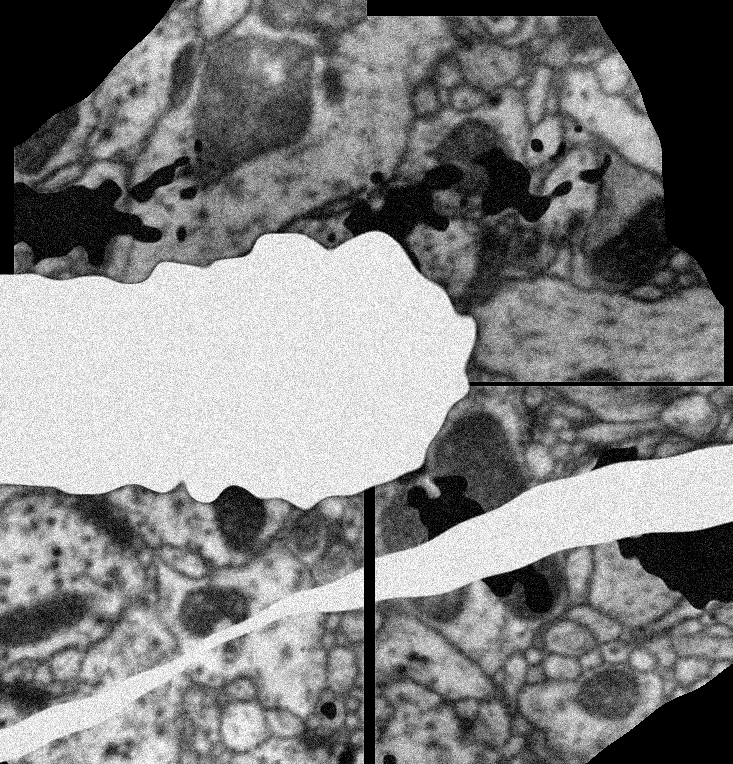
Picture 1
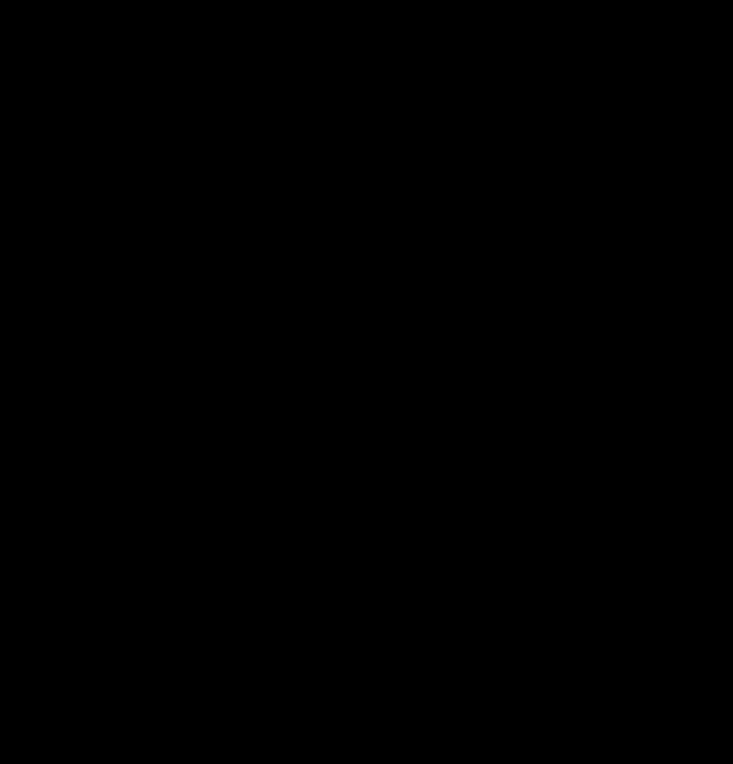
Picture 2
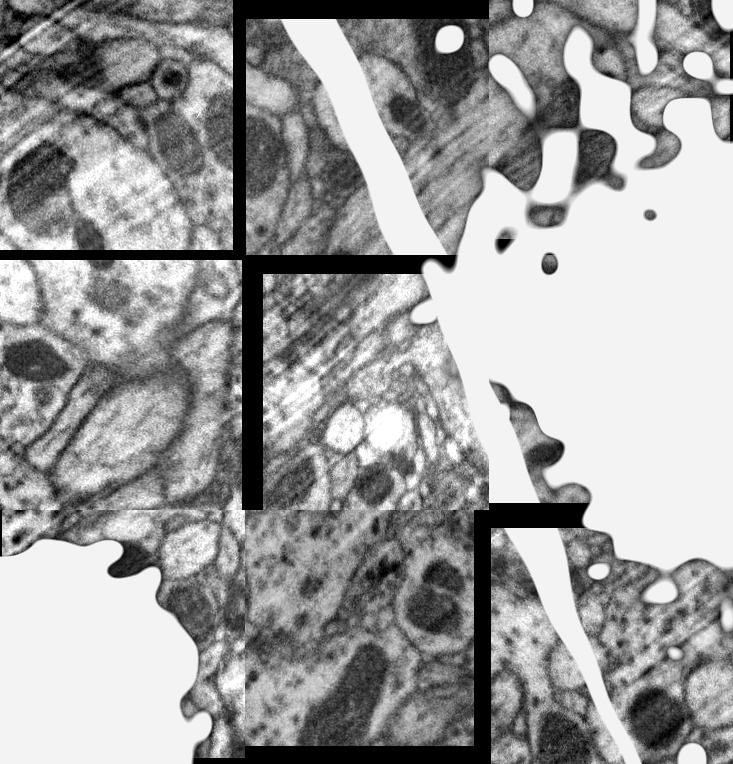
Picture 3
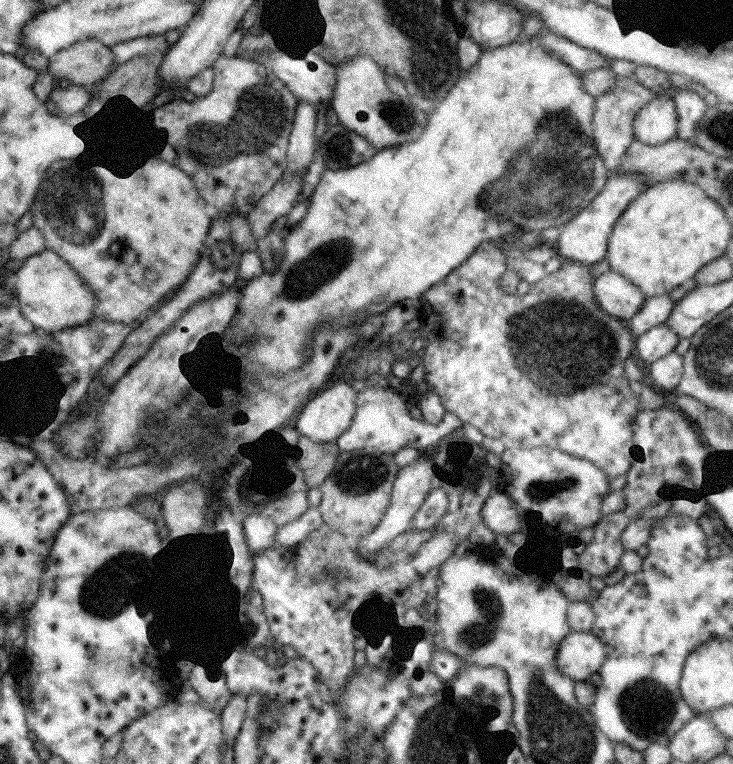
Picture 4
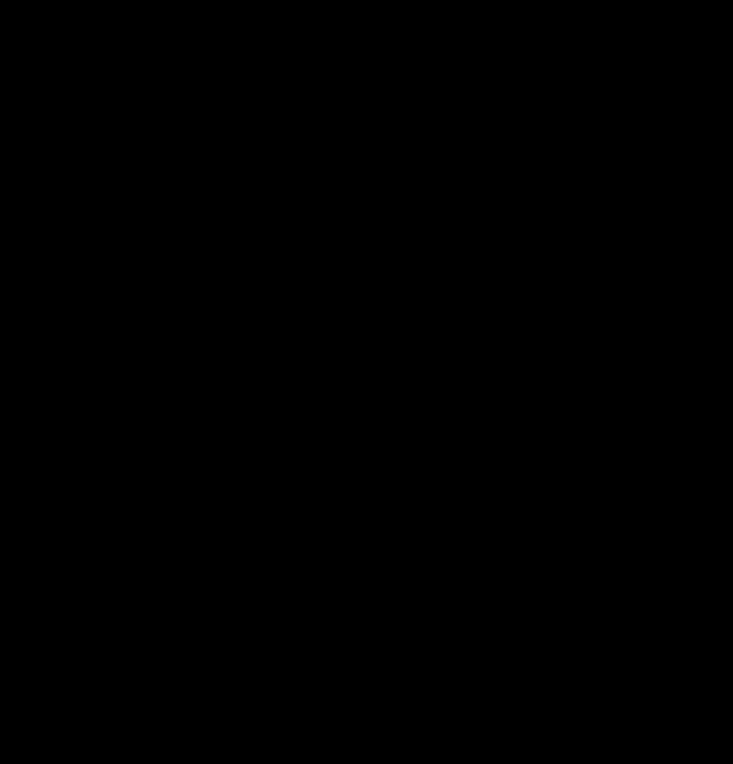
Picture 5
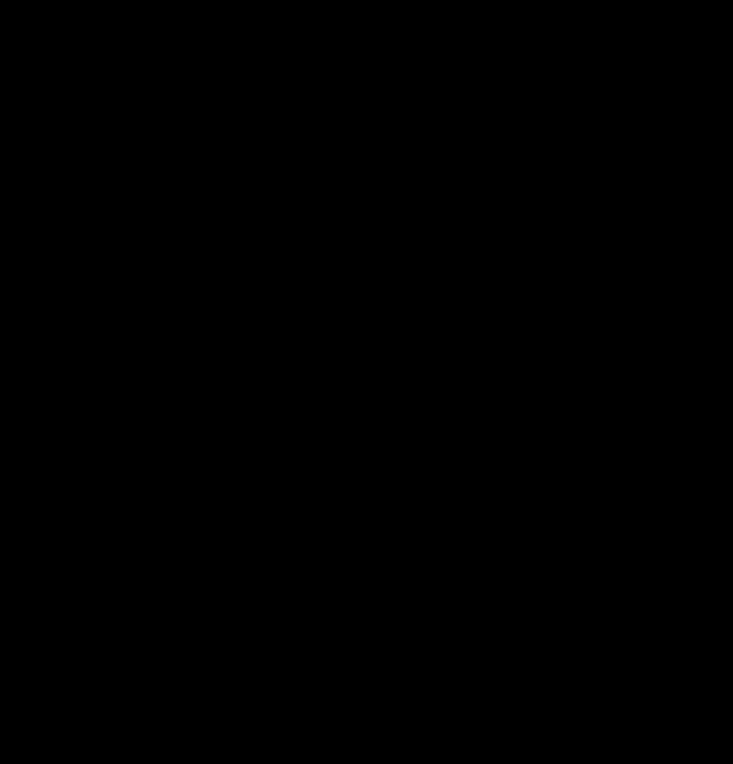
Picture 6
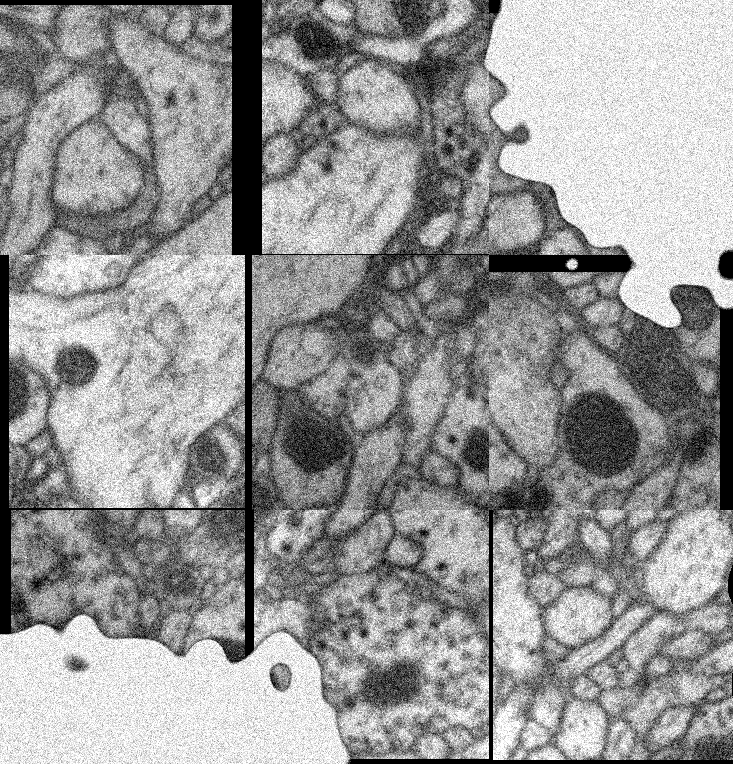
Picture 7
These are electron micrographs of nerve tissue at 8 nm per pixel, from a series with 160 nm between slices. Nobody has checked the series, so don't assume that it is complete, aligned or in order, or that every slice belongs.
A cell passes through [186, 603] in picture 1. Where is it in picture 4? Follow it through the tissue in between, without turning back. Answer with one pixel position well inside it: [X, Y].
[491, 614]

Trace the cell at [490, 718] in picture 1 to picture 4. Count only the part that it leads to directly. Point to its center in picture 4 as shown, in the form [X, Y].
[541, 369]

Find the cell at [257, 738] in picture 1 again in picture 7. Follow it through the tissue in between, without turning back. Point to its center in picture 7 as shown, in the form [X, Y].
[582, 614]

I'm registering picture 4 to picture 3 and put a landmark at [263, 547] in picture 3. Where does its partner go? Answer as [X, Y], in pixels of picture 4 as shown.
[274, 570]

